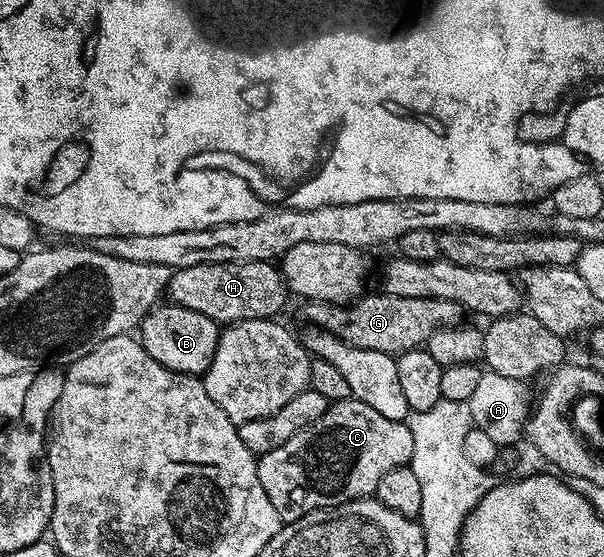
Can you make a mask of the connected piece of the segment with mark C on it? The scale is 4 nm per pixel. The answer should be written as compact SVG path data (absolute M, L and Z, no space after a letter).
M344 399L338 403L330 403L319 421L311 421L307 429L299 429L291 441L279 445L279 449L271 449L271 453L260 456L257 461L259 485L263 485L263 493L275 505L275 513L279 513L282 524L293 523L312 511L321 511L325 507L338 507L340 503L350 503L353 499L364 499L376 492L383 473L392 467L404 467L412 457L412 435L406 422L391 421L391 417L383 417L383 413L375 413L371 405L358 399Z

